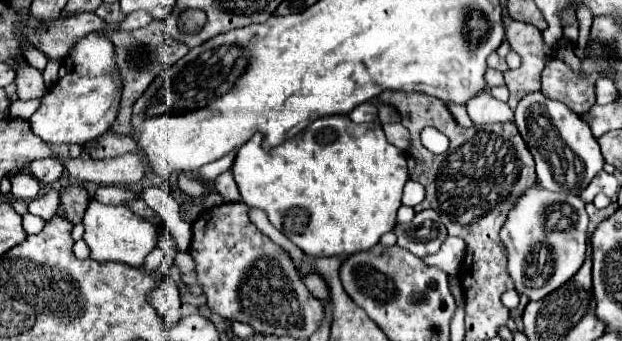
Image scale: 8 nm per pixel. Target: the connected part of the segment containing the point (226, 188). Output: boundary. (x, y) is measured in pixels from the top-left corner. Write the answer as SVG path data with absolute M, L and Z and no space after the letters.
M225 172L225 174L221 174L221 176L215 180L215 190L223 196L225 202L242 201L239 192L237 192L237 184L235 184L231 172Z

